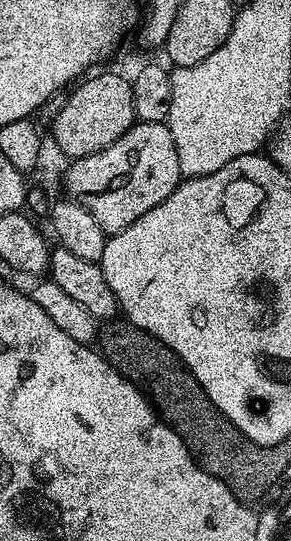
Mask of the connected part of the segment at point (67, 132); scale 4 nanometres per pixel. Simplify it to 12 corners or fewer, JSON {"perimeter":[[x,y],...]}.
{"perimeter":[[121,74],[78,81],[52,115],[66,159],[103,152],[137,118]]}

